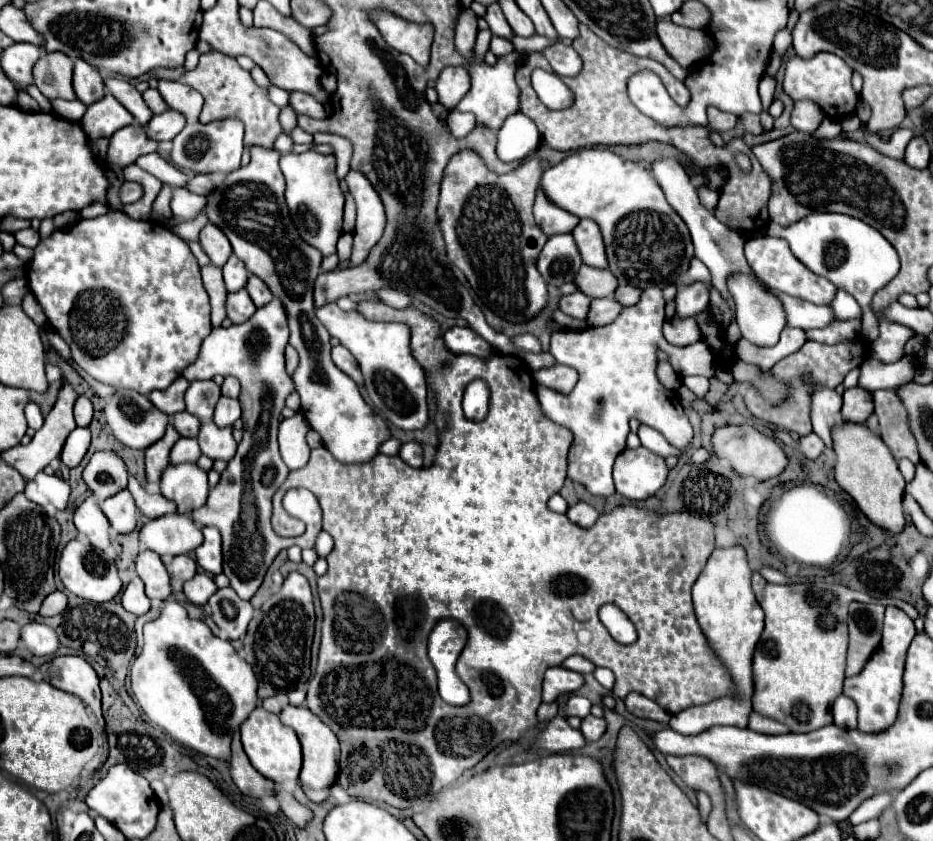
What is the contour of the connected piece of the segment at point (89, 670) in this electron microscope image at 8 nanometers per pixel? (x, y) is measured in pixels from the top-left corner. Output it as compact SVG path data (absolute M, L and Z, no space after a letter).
M57 657L41 667L47 683L79 697L95 713L101 709L101 689L95 669L83 657Z

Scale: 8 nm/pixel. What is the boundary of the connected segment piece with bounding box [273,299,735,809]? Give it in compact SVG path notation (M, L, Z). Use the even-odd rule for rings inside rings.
M371 299L371 301L359 301L357 313L361 313L365 319L371 319L371 321L399 321L399 323L411 325L410 348L412 355L424 369L427 383L433 389L435 399L437 399L435 425L437 425L437 431L439 431L439 445L437 445L433 465L421 467L421 469L403 467L403 461L397 455L395 457L377 455L369 463L343 465L325 447L319 447L319 449L311 451L311 459L303 469L291 471L291 475L287 477L287 483L283 483L283 487L279 487L279 491L273 497L273 529L281 537L295 537L297 529L299 529L299 519L291 517L283 509L281 499L289 489L305 487L319 499L321 509L323 509L323 529L327 533L331 533L331 537L335 539L335 547L327 555L329 573L319 577L319 597L321 597L325 621L323 621L323 637L321 637L317 673L309 681L309 689L307 689L307 707L327 727L331 727L331 731L341 741L341 759L339 759L337 783L351 797L357 797L357 799L363 799L363 801L383 801L387 805L399 807L399 809L413 807L415 799L427 799L429 795L435 795L441 787L457 781L457 777L461 777L461 773L465 769L471 769L473 765L477 765L489 753L489 747L497 747L505 739L517 741L521 733L525 733L529 727L537 725L535 713L537 713L537 707L541 705L543 673L553 665L561 665L567 657L575 654L583 655L587 659L591 659L597 667L607 667L615 673L613 693L619 699L625 699L627 693L637 691L637 693L657 702L672 715L687 709L687 707L703 705L703 703L709 703L709 701L719 699L719 697L733 697L735 695L733 679L731 679L727 667L723 665L723 661L715 655L715 651L711 651L711 647L707 643L707 637L703 635L703 631L697 623L693 601L691 601L691 587L693 587L695 579L699 577L701 569L705 567L709 555L715 549L713 523L703 519L703 517L697 517L693 513L687 513L687 511L659 515L655 511L647 511L647 509L639 509L639 507L631 507L631 505L619 505L611 513L601 515L593 527L583 529L583 527L571 523L567 519L567 515L559 515L559 513L549 511L549 507L547 507L549 497L563 487L563 481L567 477L567 451L569 451L569 445L573 441L573 435L565 427L553 423L551 419L547 419L543 415L543 411L539 407L539 401L535 397L535 391L533 391L535 385L533 385L533 377L529 375L531 371L529 371L527 363L519 357L511 357L511 355L495 355L493 361L485 363L483 359L479 359L475 355L455 355L455 353L451 353L445 347L440 327L435 319L425 315L423 311L415 309L415 307L393 309L393 307L385 305L383 301ZM475 379L485 379L491 387L489 415L485 417L485 421L479 421L479 423L469 421L463 415L463 409L461 409L461 399L463 399L465 387ZM605 603L621 605L621 609L629 615L629 619L639 633L639 637L633 645L619 645L607 633L605 625L597 617L599 607L605 605ZM573 613L591 613L591 621L577 621L573 617ZM439 619L455 619L469 633L467 645L465 645L465 649L463 649L463 653L457 661L457 675L471 689L471 703L465 705L465 707L447 705L437 693L437 673L435 673L435 667L431 665L431 661L427 657L427 639L429 639L429 633ZM579 631L589 631L591 641L581 643Z

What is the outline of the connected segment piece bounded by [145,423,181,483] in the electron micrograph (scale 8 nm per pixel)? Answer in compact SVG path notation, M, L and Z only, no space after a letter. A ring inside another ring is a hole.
M169 423L167 433L163 435L163 439L159 439L157 443L153 443L147 451L145 451L145 465L147 465L147 479L149 483L159 481L163 469L169 465L169 451L175 445L175 441L181 435L177 433L177 429L173 427L173 423Z

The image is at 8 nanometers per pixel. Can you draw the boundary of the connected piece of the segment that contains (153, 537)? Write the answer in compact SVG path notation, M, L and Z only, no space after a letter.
M169 513L145 523L139 531L139 543L159 555L175 557L199 547L199 543L203 543L203 535L189 515Z

